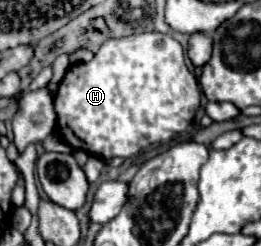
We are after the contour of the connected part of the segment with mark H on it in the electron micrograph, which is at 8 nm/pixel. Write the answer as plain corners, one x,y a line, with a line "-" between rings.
162,32
128,36
122,40
108,40
98,54
84,64
74,64
66,70
54,98
54,110
62,140
72,148
86,150
98,158
130,158
140,154
150,144
170,142
174,136
186,132
200,106
200,88
196,78
184,64
184,48

